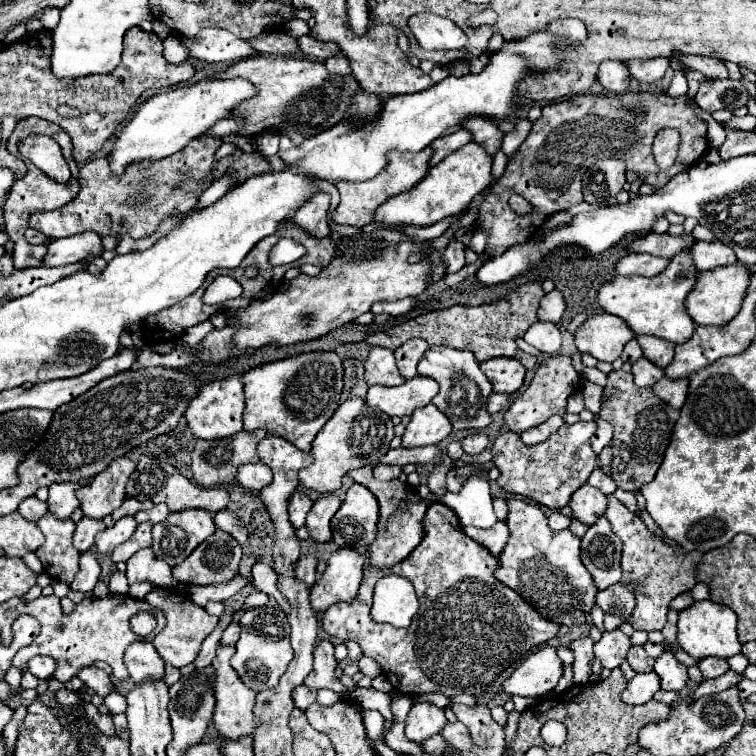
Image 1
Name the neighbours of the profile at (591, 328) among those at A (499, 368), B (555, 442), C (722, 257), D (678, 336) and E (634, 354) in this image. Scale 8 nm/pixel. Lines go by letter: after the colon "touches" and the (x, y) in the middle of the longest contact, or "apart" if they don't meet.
A: apart
B: apart
C: apart
D: touches (622, 321)
E: touches (626, 343)

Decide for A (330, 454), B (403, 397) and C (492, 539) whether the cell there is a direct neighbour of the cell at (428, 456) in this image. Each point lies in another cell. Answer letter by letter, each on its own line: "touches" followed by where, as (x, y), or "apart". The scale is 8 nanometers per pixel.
A: touches (381, 455)
B: apart
C: apart

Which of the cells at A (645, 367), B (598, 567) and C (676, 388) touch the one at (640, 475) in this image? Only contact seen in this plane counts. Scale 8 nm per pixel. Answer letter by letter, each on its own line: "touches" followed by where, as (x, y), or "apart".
A: touches (636, 384)
B: apart
C: touches (663, 399)

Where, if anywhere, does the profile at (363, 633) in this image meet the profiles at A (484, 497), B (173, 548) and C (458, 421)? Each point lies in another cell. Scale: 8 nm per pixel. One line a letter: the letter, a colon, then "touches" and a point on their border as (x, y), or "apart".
A: touches (452, 511)
B: apart
C: apart

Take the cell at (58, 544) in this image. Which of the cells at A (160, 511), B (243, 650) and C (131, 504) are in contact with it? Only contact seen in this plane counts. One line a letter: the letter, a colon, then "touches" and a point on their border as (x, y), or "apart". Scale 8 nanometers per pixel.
A: apart
B: apart
C: apart

